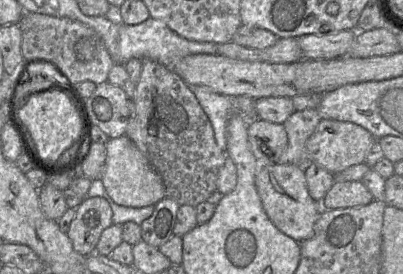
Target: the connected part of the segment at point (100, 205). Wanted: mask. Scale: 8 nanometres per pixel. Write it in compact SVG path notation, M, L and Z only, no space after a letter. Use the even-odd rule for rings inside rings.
M102 197L85 198L76 209L67 235L76 252L89 256L96 252L102 232L113 225L112 209Z

